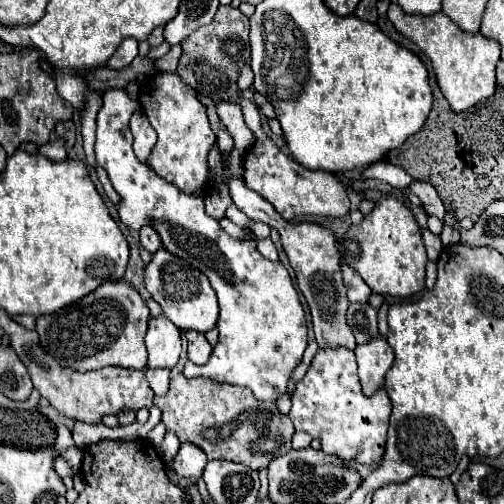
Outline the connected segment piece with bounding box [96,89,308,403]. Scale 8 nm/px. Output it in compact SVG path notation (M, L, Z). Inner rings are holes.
M108 89L102 93L102 109L98 111L98 139L96 139L96 159L98 163L108 171L110 183L120 195L118 203L118 217L120 221L140 231L144 225L152 225L156 233L162 239L162 247L170 251L172 255L178 255L182 259L188 259L194 267L198 267L212 283L212 289L218 295L220 303L220 319L218 319L218 331L220 341L214 347L210 359L206 365L192 365L188 363L184 369L184 377L206 377L220 383L230 385L242 385L250 387L254 397L260 401L276 401L280 393L286 391L288 377L292 369L300 363L302 353L306 349L306 319L304 309L298 299L298 291L292 285L292 279L286 271L286 267L278 261L272 263L266 257L262 257L256 249L256 241L238 241L232 239L214 217L208 217L204 211L204 199L196 195L188 195L176 187L172 187L168 181L164 181L160 175L156 175L146 163L142 163L134 151L132 151L132 133L130 133L130 117L138 109L138 101L128 97L126 89Z

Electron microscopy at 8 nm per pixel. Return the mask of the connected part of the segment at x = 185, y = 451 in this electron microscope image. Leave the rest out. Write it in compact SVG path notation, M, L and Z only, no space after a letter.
M182 443L180 445L180 451L178 455L174 457L174 471L182 477L188 477L188 479L198 479L202 477L202 471L206 467L206 457L204 457L204 451L196 445L188 445L188 443Z

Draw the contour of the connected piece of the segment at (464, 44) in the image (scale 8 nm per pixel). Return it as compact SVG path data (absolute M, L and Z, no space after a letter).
M390 3L388 19L394 23L394 27L408 39L412 39L432 61L438 87L442 89L444 97L448 99L450 107L458 111L466 111L480 101L488 99L496 91L496 63L500 61L500 45L498 41L492 41L488 37L482 37L482 33L464 33L456 23L452 23L446 13L436 15L414 15L404 13L400 5Z

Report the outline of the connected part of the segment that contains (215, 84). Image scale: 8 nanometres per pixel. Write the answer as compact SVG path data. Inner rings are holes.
M220 5L210 25L196 29L182 41L182 57L178 63L178 75L182 77L182 81L194 87L198 93L214 99L216 103L236 101L238 71L246 61L250 61L248 31L250 31L248 17L244 17L232 5Z

